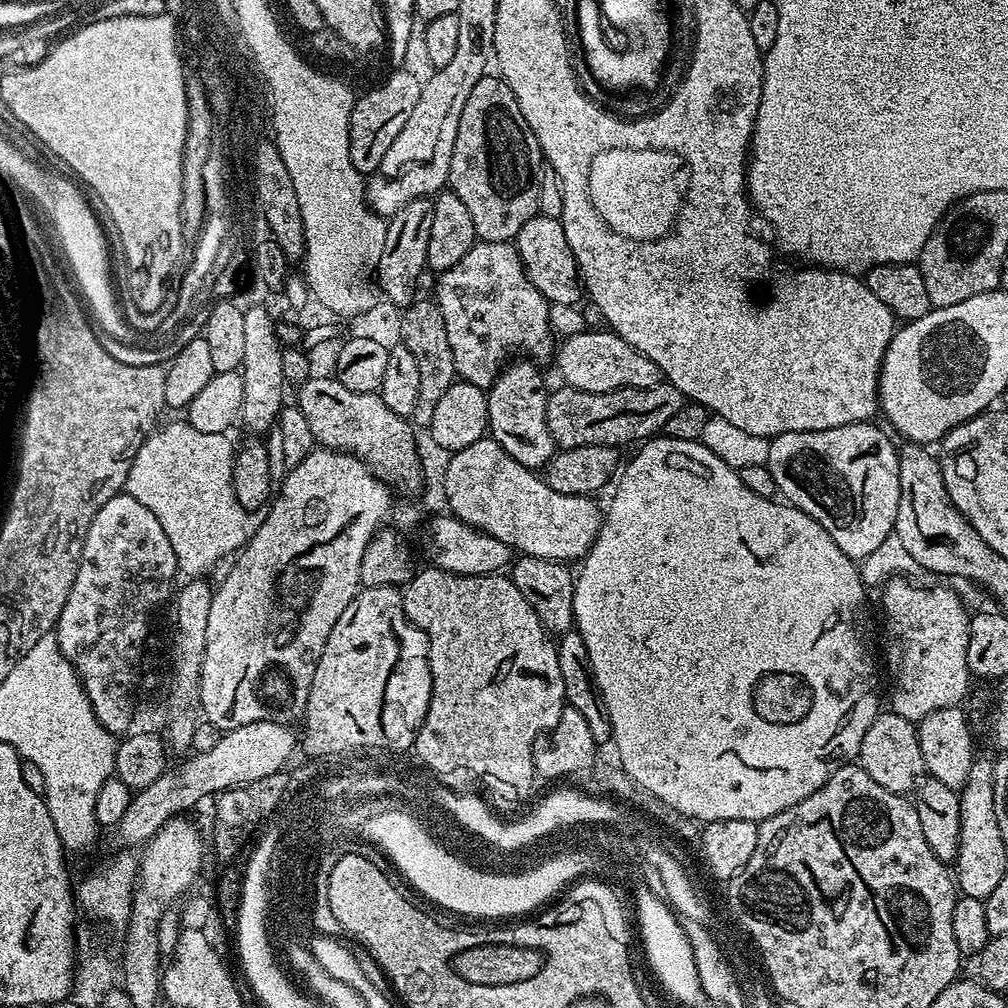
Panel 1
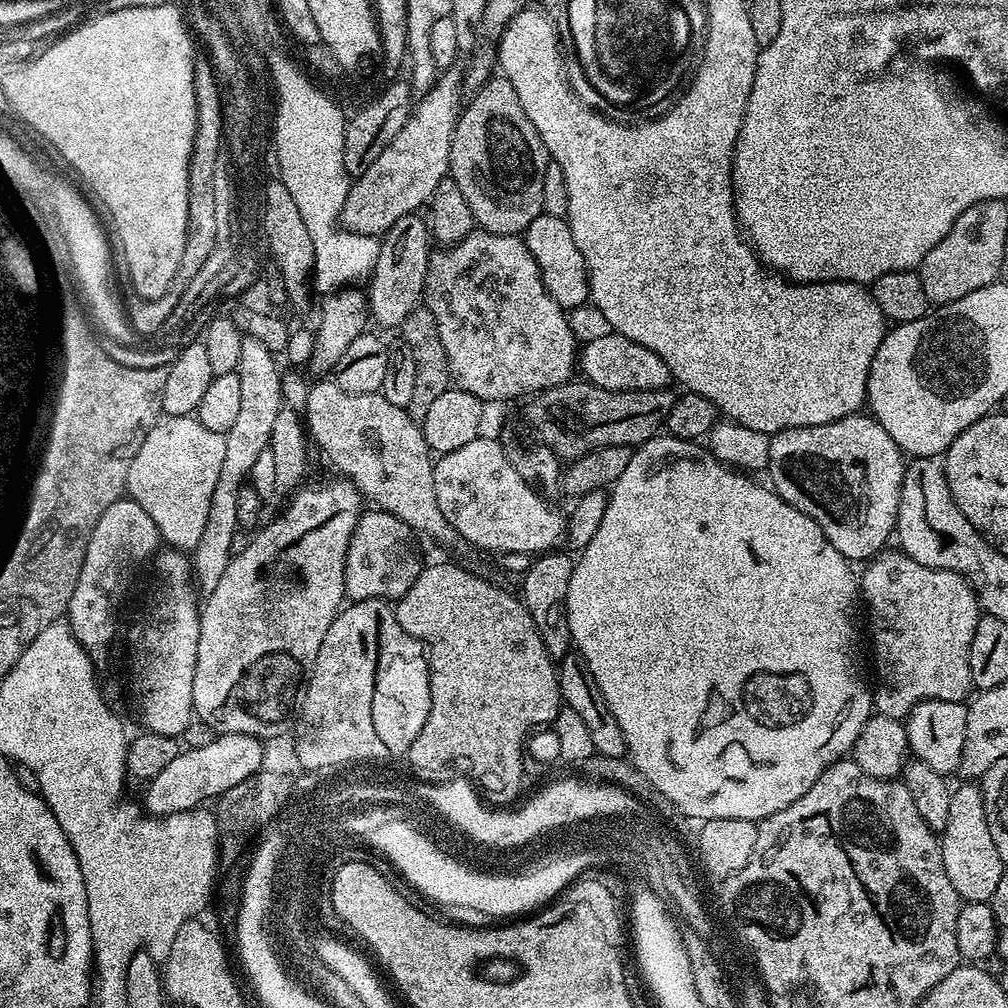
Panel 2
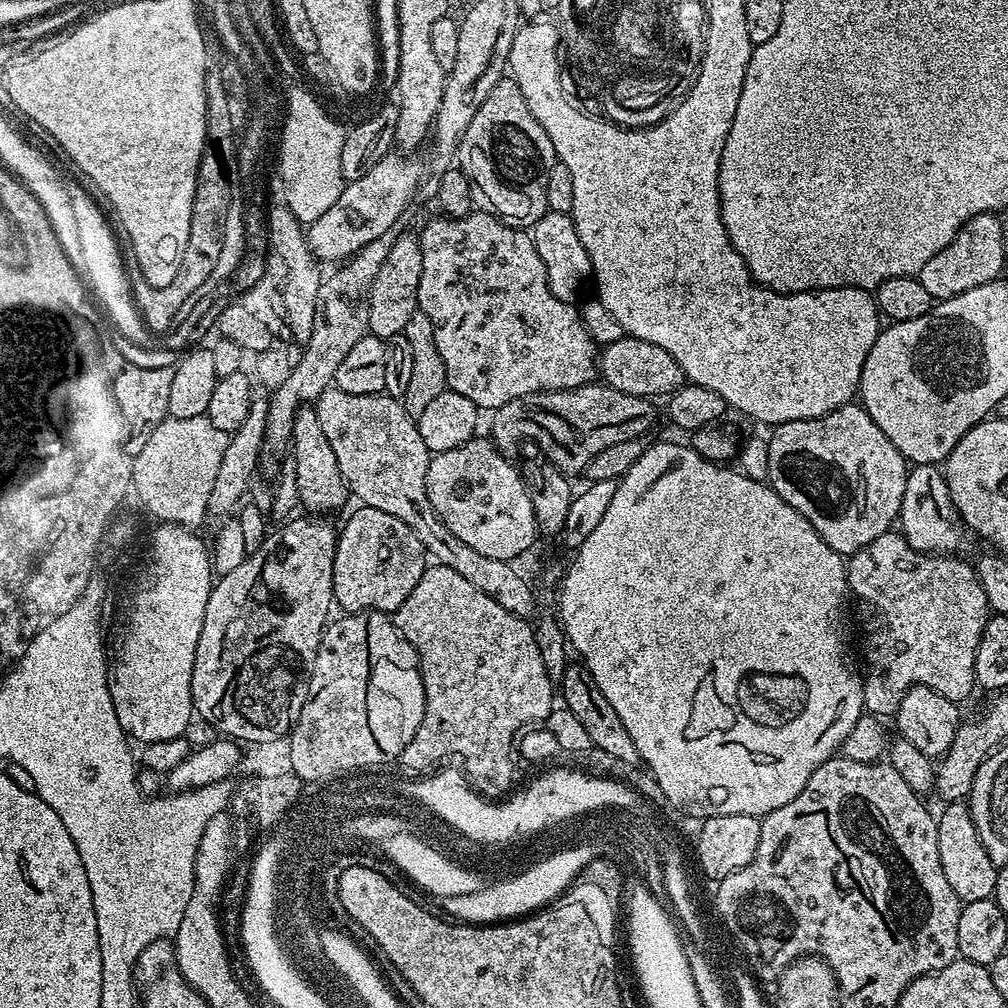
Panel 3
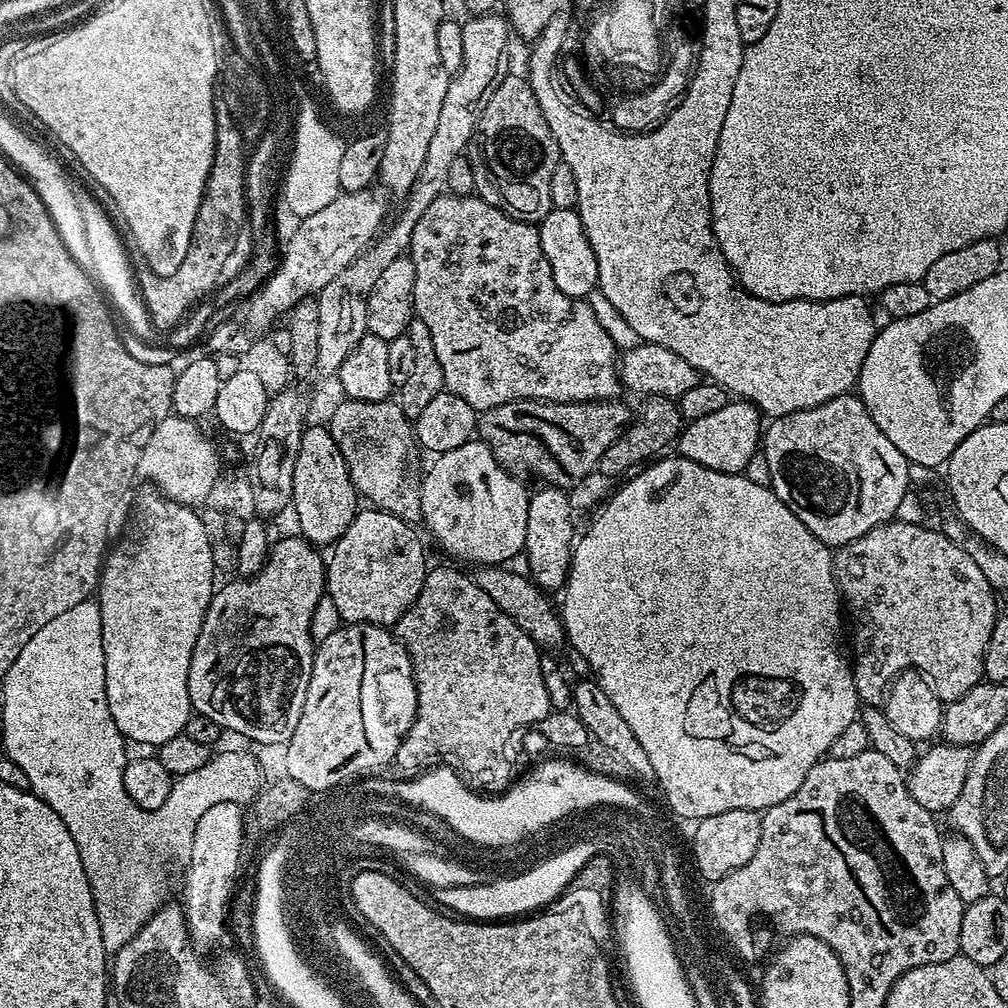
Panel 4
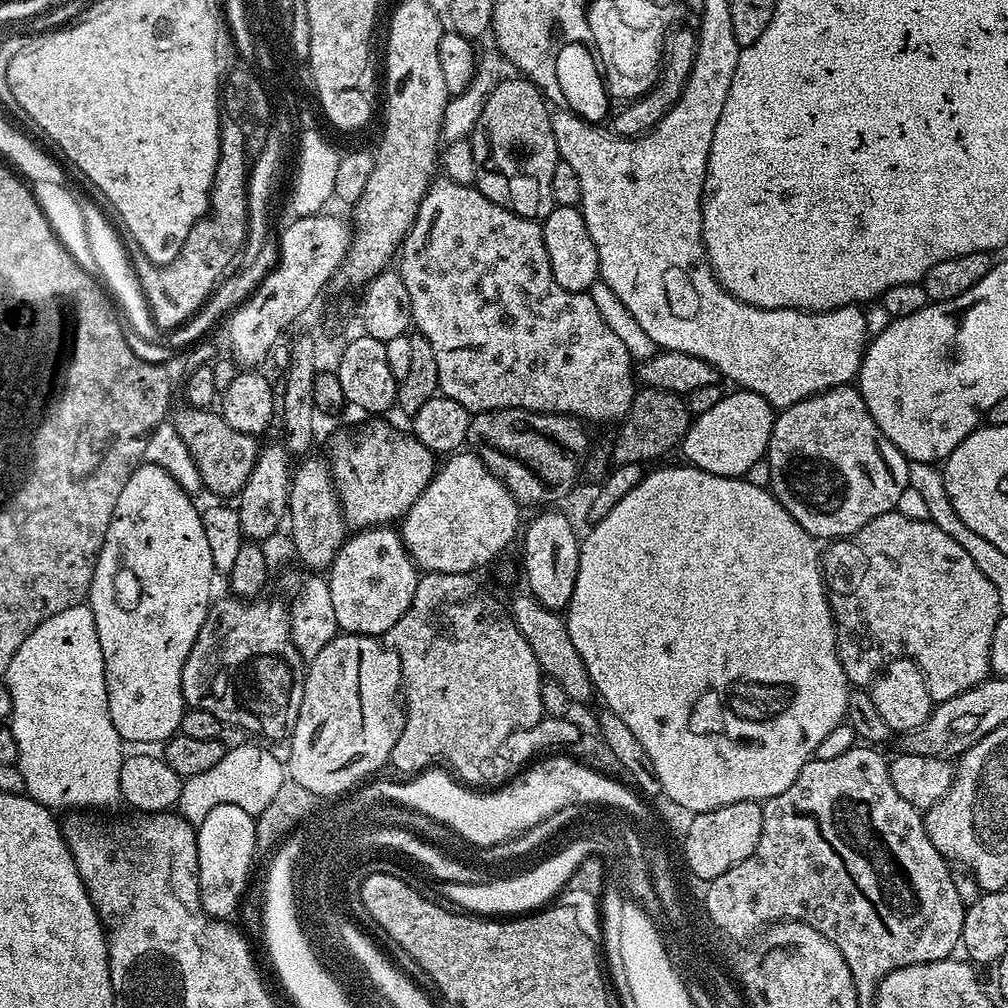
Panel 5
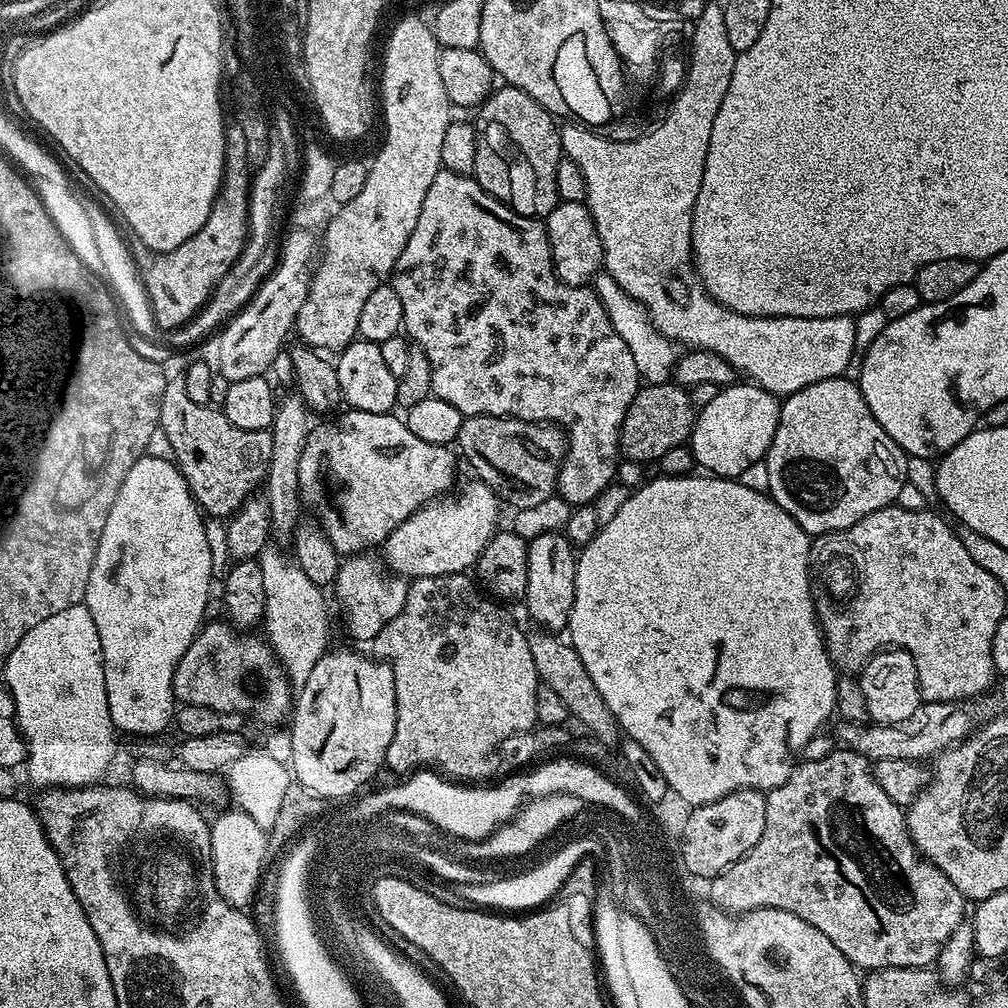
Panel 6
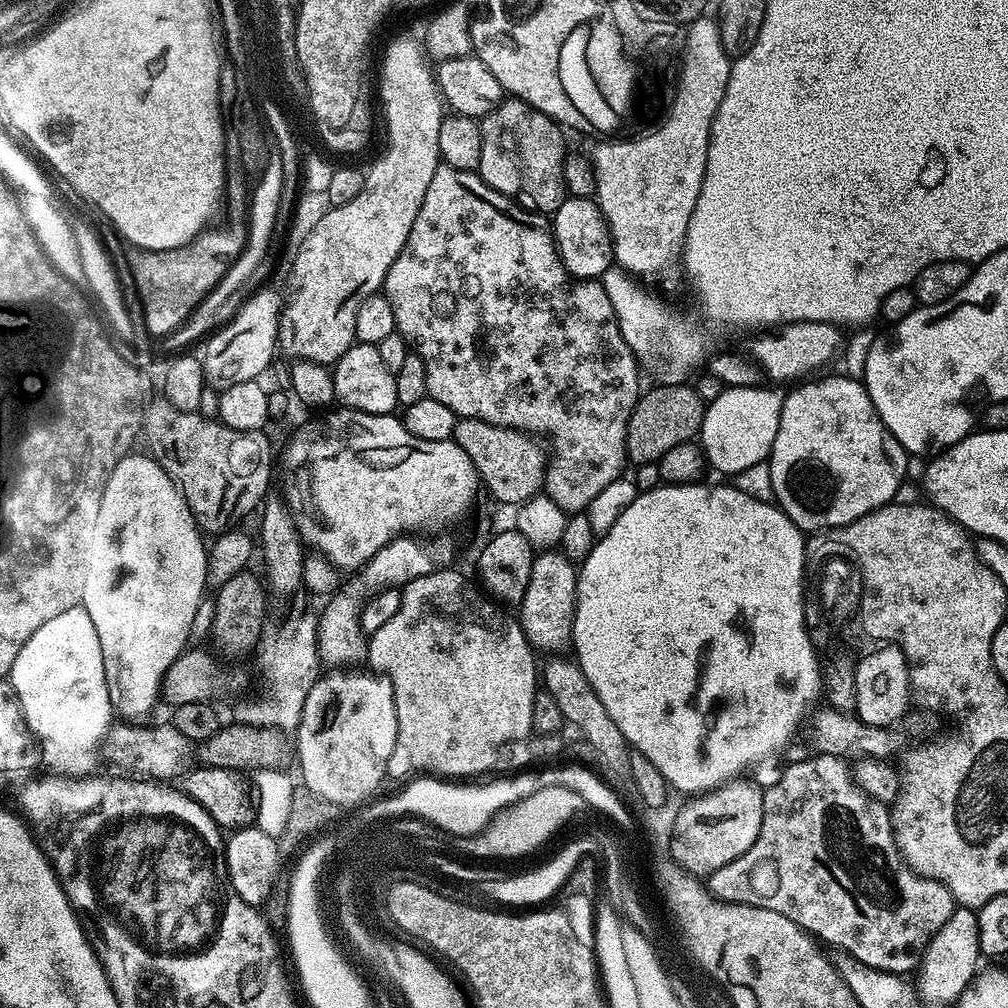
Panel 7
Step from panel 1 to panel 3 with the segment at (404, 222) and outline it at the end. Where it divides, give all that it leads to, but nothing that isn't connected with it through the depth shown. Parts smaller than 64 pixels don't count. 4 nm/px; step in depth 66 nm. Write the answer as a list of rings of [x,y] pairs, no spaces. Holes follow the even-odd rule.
[[[401,231],[394,246],[390,246],[390,254],[386,254],[386,262],[382,262],[382,270],[378,270],[378,278],[374,278],[374,286],[370,290],[368,331],[371,335],[388,342],[392,337],[403,333],[406,322],[410,322],[410,318],[414,318],[418,311],[418,278],[422,278],[422,246],[419,235],[415,231]]]

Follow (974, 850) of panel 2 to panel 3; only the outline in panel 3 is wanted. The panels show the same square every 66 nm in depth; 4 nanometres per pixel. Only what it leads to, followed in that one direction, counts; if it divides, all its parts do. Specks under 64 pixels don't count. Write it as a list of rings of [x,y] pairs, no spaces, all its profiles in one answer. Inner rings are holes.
[[[951,801],[944,806],[945,810],[937,817],[938,852],[949,885],[961,903],[989,899],[994,892],[998,868],[982,846],[977,828],[963,801]]]

